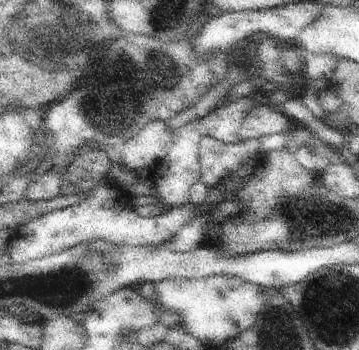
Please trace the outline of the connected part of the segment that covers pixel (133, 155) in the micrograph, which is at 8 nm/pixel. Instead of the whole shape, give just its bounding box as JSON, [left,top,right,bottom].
[121,121,173,170]

